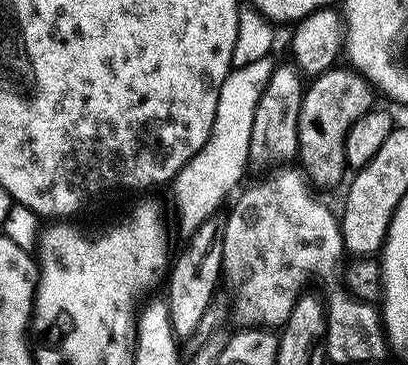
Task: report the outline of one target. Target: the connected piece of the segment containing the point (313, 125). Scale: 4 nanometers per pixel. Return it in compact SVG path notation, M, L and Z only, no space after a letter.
M330 69L324 71L322 75L316 76L312 80L313 84L305 87L305 96L301 102L299 109L299 137L297 138L297 159L299 160L300 170L303 172L306 180L314 188L317 187L333 187L341 179L341 170L346 170L347 160L345 158L345 142L347 141L347 133L351 129L351 125L355 125L355 121L359 121L359 117L363 117L363 113L374 110L373 95L374 88L370 83L358 75L352 69L344 69L345 71L337 71L338 69Z

